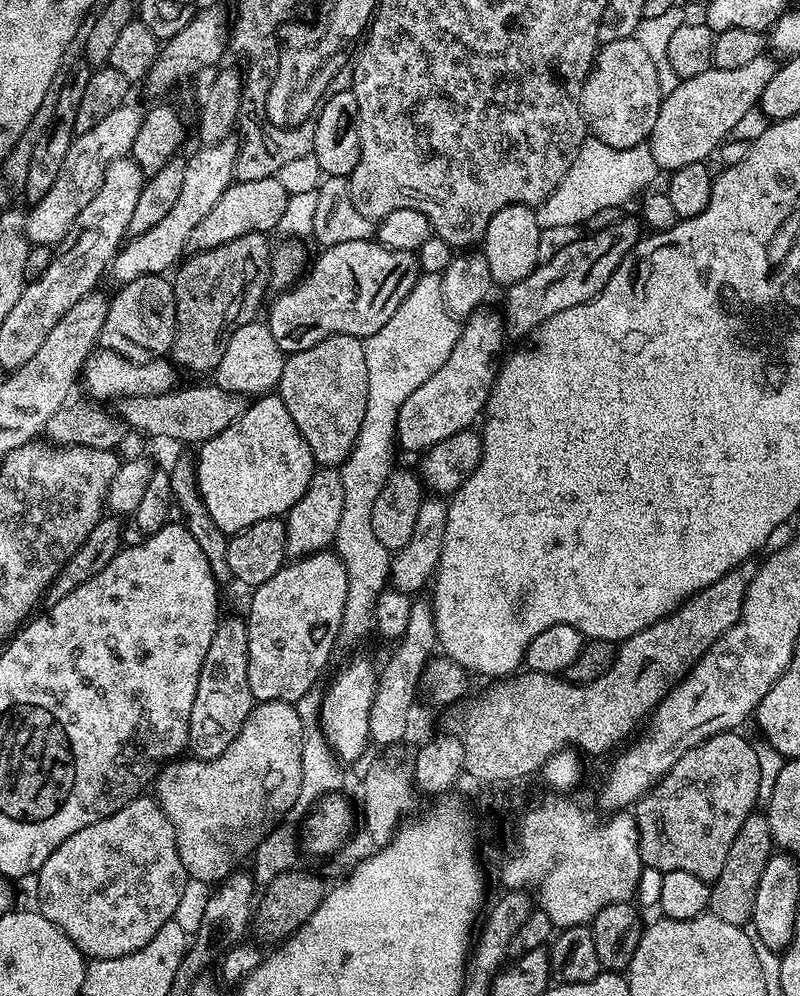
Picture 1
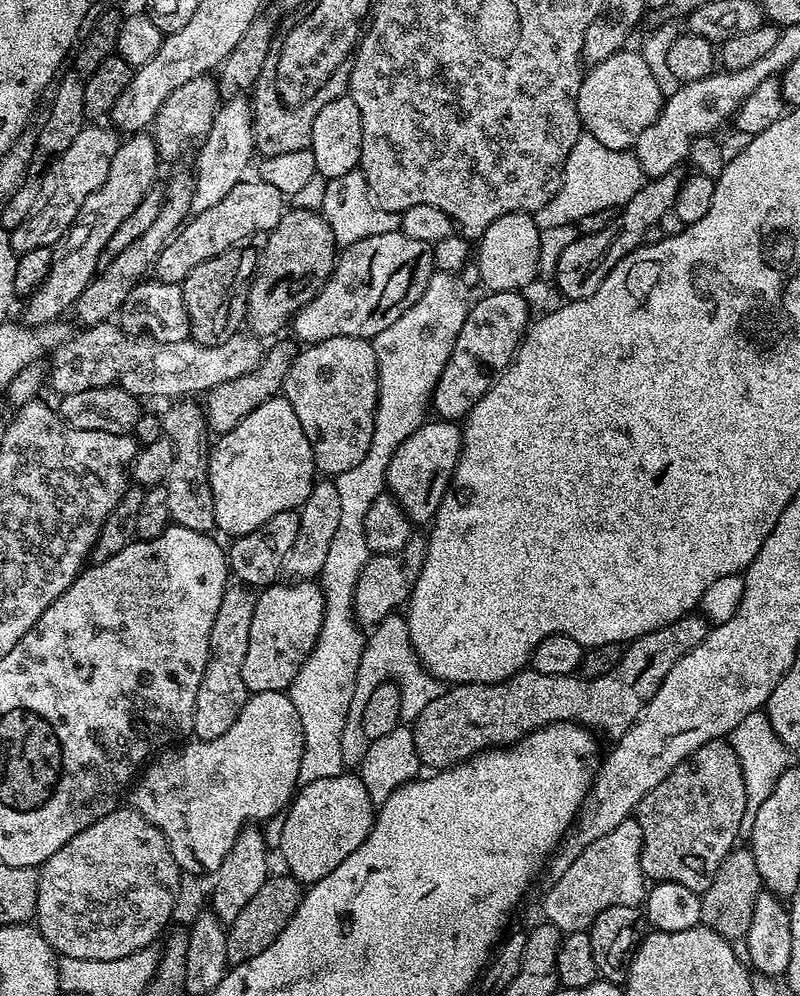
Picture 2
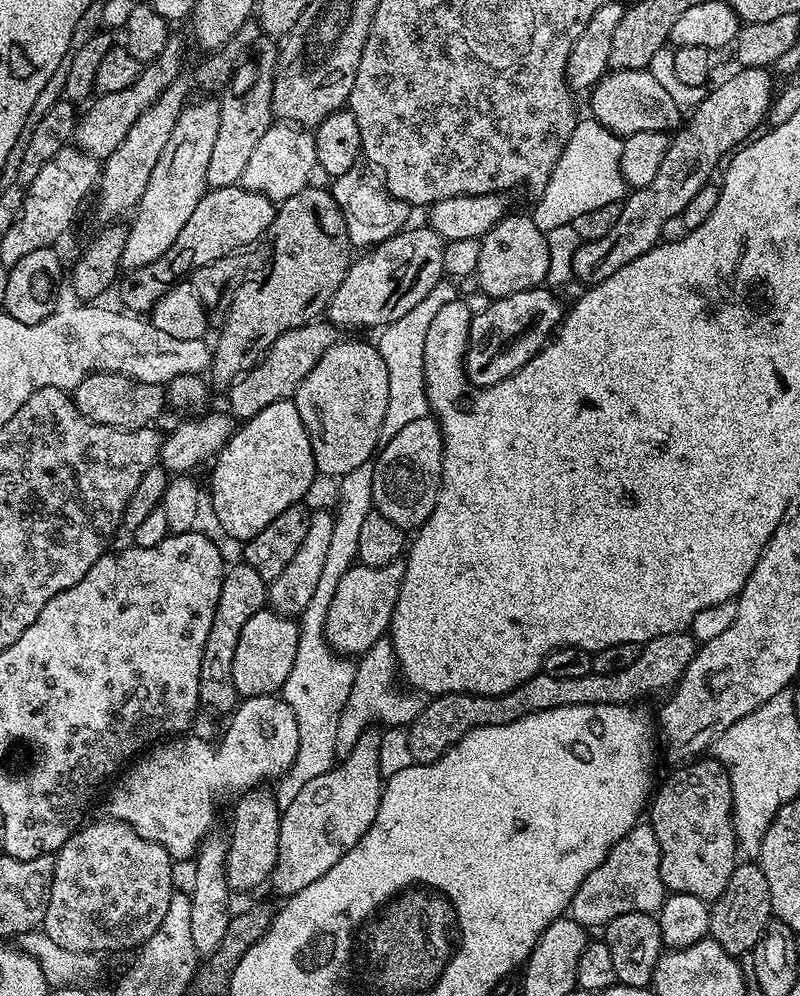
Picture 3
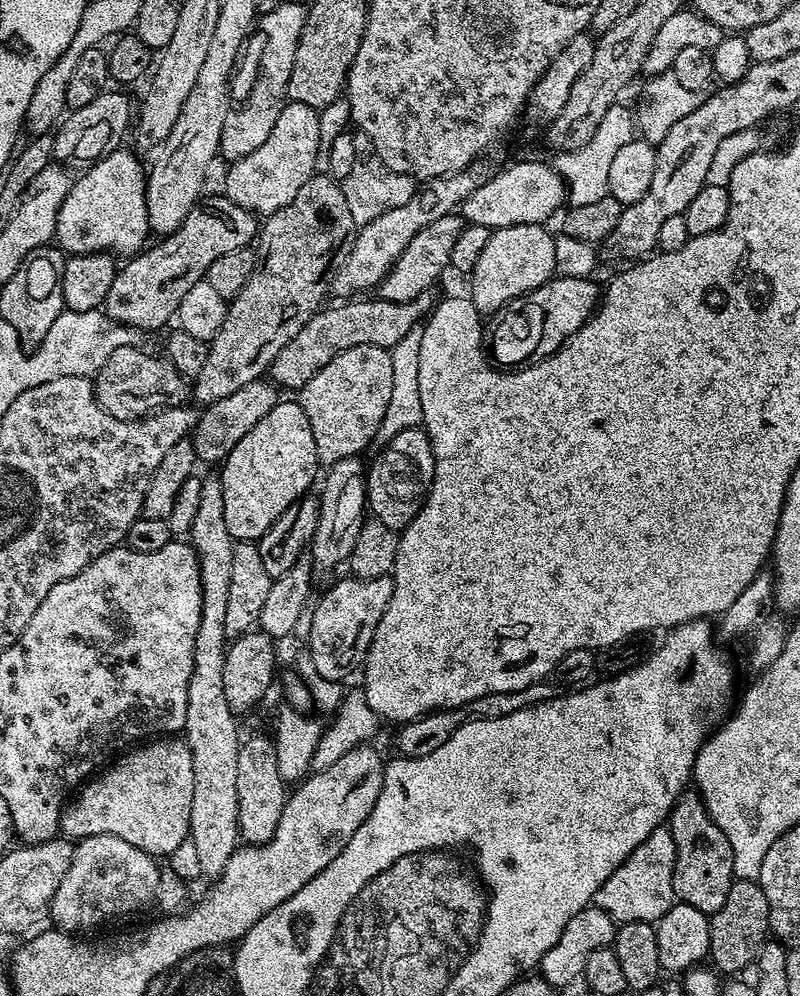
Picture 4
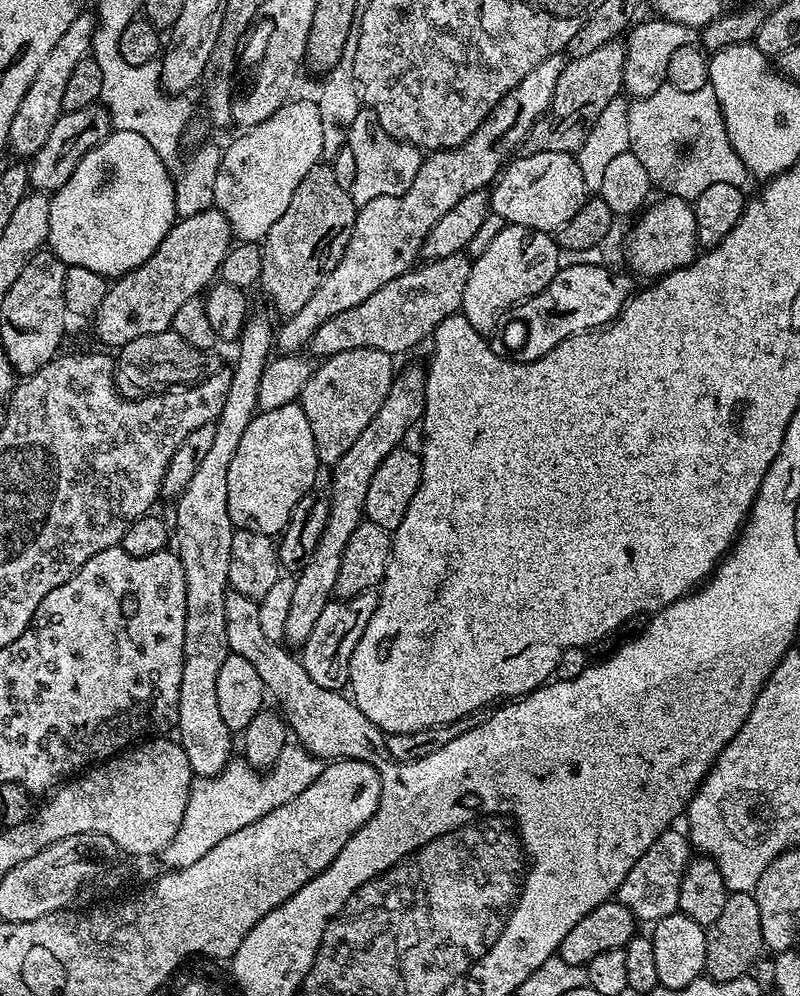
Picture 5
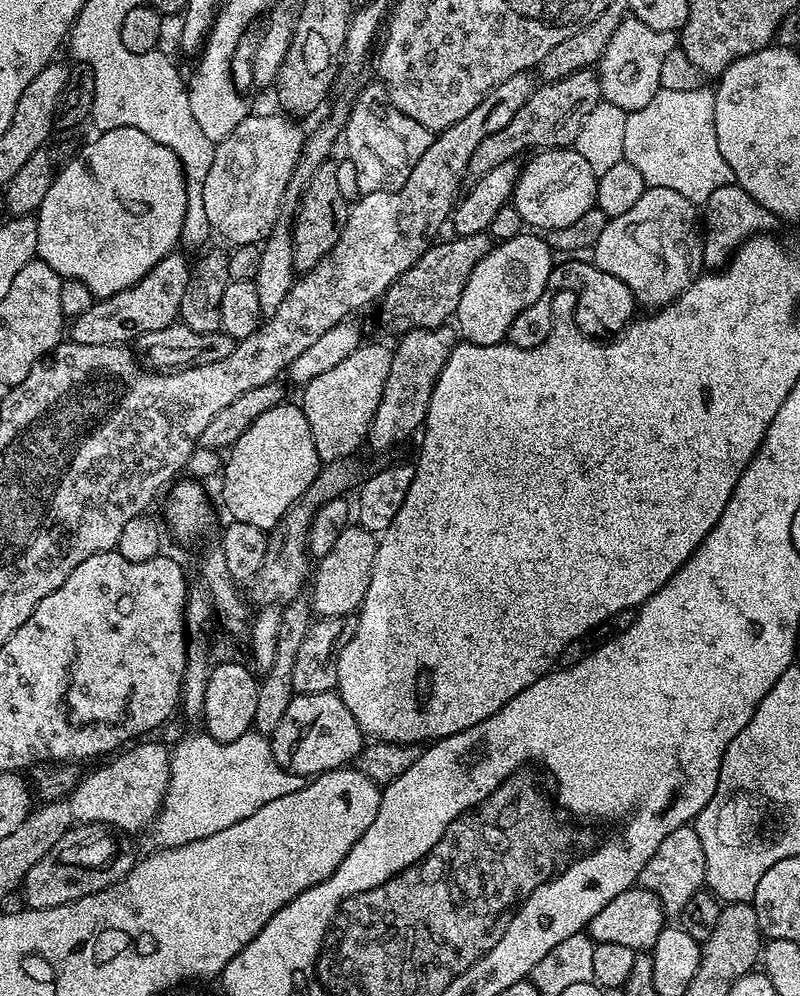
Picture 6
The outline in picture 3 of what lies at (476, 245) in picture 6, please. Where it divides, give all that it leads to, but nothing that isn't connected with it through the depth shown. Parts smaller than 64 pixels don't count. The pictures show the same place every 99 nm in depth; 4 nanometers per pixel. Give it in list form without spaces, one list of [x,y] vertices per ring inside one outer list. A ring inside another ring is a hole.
[[[331,322],[320,323],[303,324],[294,330],[286,330],[286,334],[282,334],[278,342],[270,346],[270,350],[249,372],[245,372],[227,385],[226,408],[237,421],[250,419],[254,414],[266,410],[266,406],[274,406],[274,402],[295,397],[298,386],[304,381],[306,374],[310,374],[310,370],[318,366],[318,358],[322,358],[322,354],[326,354],[326,350],[330,350],[330,346],[337,343],[337,325]]]

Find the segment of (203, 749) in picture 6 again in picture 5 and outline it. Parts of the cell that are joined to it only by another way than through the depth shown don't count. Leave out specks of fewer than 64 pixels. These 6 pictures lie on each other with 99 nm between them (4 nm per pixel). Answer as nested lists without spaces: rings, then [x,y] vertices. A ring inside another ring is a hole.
[[[289,742],[270,770],[260,771],[251,768],[243,758],[233,758],[217,776],[193,779],[186,814],[182,814],[182,826],[178,826],[178,834],[169,836],[158,852],[165,869],[193,865],[198,858],[214,850],[222,838],[242,830],[242,826],[250,826],[250,822],[258,822],[258,818],[270,814],[270,810],[286,806],[290,798],[298,798],[298,794],[302,794],[318,774],[322,774],[325,761],[320,758],[299,744]]]

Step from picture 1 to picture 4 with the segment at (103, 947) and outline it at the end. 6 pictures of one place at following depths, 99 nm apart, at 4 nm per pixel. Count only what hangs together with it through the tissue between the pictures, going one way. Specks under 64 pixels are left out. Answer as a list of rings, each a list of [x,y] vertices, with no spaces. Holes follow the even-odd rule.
[[[110,834],[87,836],[72,849],[70,870],[58,886],[52,899],[50,920],[59,931],[69,934],[88,934],[91,928],[128,916],[155,901],[158,874],[161,865],[157,857],[130,846],[122,838]]]

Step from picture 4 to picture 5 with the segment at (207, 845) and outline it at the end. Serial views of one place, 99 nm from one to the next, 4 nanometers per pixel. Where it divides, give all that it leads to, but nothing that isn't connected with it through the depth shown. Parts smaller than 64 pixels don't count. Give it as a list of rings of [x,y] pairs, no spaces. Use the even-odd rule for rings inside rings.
[[[266,313],[251,315],[244,321],[236,346],[236,365],[230,368],[230,390],[220,417],[214,422],[214,442],[210,442],[210,450],[202,457],[198,470],[194,470],[190,486],[186,486],[174,502],[174,551],[186,574],[186,634],[175,731],[180,732],[178,743],[186,750],[188,765],[200,778],[217,776],[234,756],[234,734],[226,722],[222,722],[222,714],[218,711],[218,673],[222,670],[222,662],[230,655],[226,642],[224,595],[230,591],[230,542],[234,529],[226,498],[226,474],[230,474],[230,461],[234,458],[234,450],[238,450],[238,442],[242,442],[242,434],[246,434],[246,426],[250,426],[253,416],[257,415],[258,382],[262,382],[262,370],[274,352],[274,324],[272,328]]]

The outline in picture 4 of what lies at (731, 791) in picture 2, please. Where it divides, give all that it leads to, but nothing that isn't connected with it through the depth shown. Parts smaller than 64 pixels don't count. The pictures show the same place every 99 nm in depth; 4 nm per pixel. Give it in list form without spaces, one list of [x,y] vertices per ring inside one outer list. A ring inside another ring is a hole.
[[[685,791],[672,808],[672,815],[666,821],[666,827],[672,831],[676,847],[674,862],[674,894],[681,904],[694,906],[694,910],[714,913],[722,910],[722,902],[726,902],[726,894],[730,894],[730,886],[736,875],[734,870],[734,850],[730,842],[726,842],[726,834],[718,830],[716,823],[710,818],[704,801],[695,791]]]

